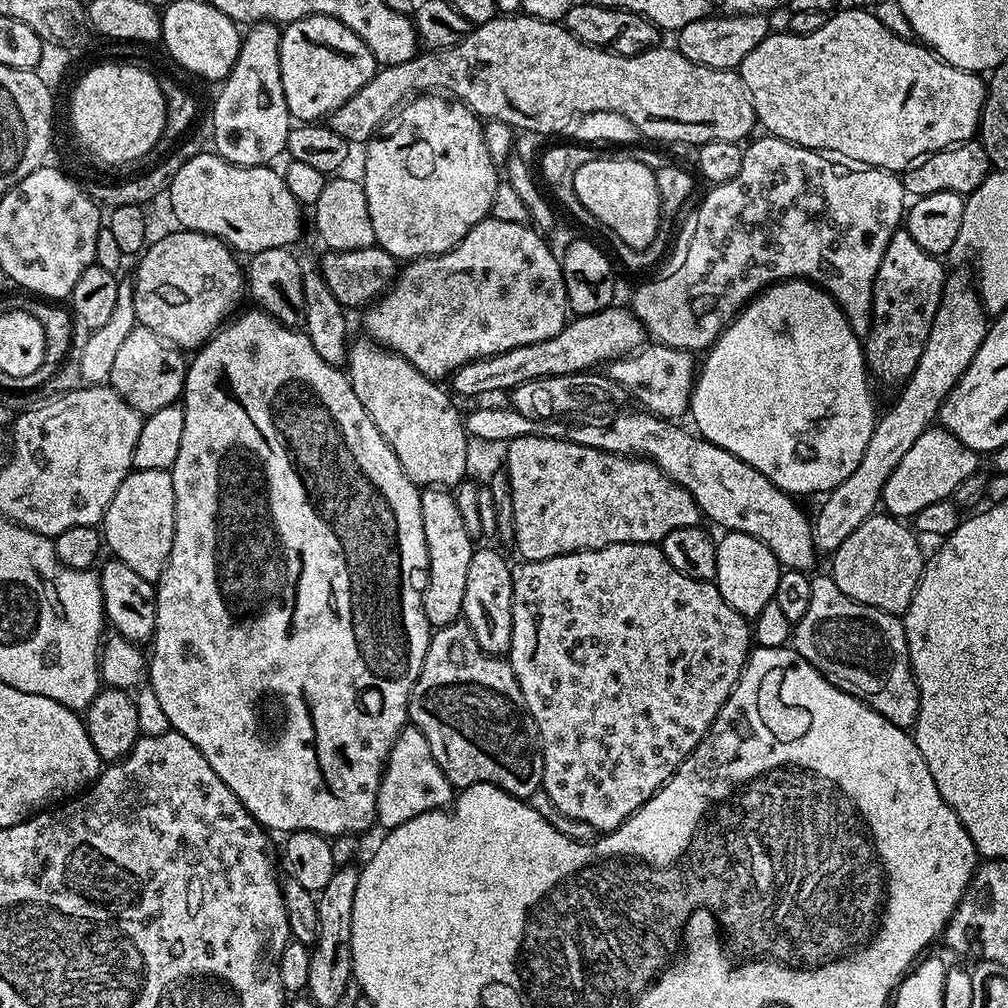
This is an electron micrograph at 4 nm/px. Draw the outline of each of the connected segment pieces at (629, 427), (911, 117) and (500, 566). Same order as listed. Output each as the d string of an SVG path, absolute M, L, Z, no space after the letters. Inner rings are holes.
M635 410L636 412L621 411L612 417L611 421L605 425L590 426L589 424L576 424L569 427L564 422L548 422L543 425L542 432L545 436L555 436L573 440L576 444L597 448L603 452L615 452L617 456L631 456L633 458L643 458L651 460L659 466L662 471L676 484L680 484L694 498L694 502L699 506L701 513L716 524L722 526L721 529L731 532L746 533L756 539L760 539L765 546L775 554L775 558L785 569L798 569L809 571L814 562L818 559L812 536L812 526L808 517L798 508L799 504L789 493L781 491L761 471L755 470L746 462L742 462L729 451L722 450L715 446L714 442L705 440L703 436L697 434L691 427L683 428L683 423L664 420L660 416L653 416L647 410Z
M851 6L845 8L845 12L833 11L828 21L810 34L794 36L787 30L773 31L762 43L754 46L754 50L750 50L750 54L746 54L746 58L741 62L738 69L740 77L752 99L759 127L767 135L777 136L803 148L814 148L825 154L837 152L838 155L845 156L845 158L840 157L845 161L852 160L848 162L855 162L857 165L870 168L885 168L888 172L897 174L903 173L905 168L915 164L917 160L923 160L931 152L941 152L943 148L963 144L965 140L973 139L977 135L986 91L985 81L977 73L950 66L931 48L915 39L903 40L898 38L898 34L890 34L890 30L886 30L886 26L878 22L875 11Z
M477 547L473 551L470 558L470 567L468 573L466 573L466 595L462 598L462 619L468 623L470 630L474 634L474 638L478 638L478 646L482 646L484 652L489 652L491 656L503 657L508 651L508 647L512 644L512 574L514 568L513 565L508 565L508 560L499 552L496 548L480 548Z

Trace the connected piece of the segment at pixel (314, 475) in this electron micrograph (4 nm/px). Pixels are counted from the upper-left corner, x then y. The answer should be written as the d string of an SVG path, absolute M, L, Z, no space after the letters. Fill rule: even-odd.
M241 311L235 318L229 319L206 343L195 349L193 356L196 357L187 365L188 373L184 379L182 397L184 410L182 442L178 446L178 454L170 469L174 482L174 506L176 507L174 542L170 550L168 565L165 566L156 584L156 634L150 641L152 656L150 652L146 676L149 681L152 679L150 687L157 695L163 713L169 719L171 731L181 732L183 736L190 738L190 742L194 742L194 746L198 746L206 762L210 762L214 774L218 774L218 778L222 778L222 782L230 786L232 793L242 802L242 806L246 806L246 810L255 817L261 828L271 830L273 833L274 831L281 832L281 834L317 832L329 838L337 838L336 836L348 836L351 832L364 832L368 827L376 824L376 795L380 785L380 775L384 772L384 764L388 760L393 742L409 723L408 699L412 697L412 687L422 670L422 662L426 658L430 625L424 613L423 590L428 584L428 551L426 550L426 534L422 530L421 489L402 470L394 450L390 450L386 438L382 438L378 426L374 426L370 414L362 410L362 402L358 402L358 394L354 394L352 383L348 381L347 375L337 365L325 362L318 355L318 350L314 350L307 332L288 328L265 312L251 311Z

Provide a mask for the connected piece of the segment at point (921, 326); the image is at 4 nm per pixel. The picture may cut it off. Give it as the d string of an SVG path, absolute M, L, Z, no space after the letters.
M898 230L890 238L872 287L872 329L863 341L868 371L877 381L903 385L911 378L914 366L918 366L944 289L946 271L940 264L943 263L937 257L910 238L907 230Z

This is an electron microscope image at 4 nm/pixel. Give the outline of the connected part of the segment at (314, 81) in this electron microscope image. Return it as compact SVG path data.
M307 16L293 24L283 25L280 33L280 69L282 70L282 94L286 94L286 106L288 114L296 122L320 122L327 117L329 112L333 112L342 102L354 98L366 82L377 70L377 62L374 54L342 22L338 22L329 16Z

